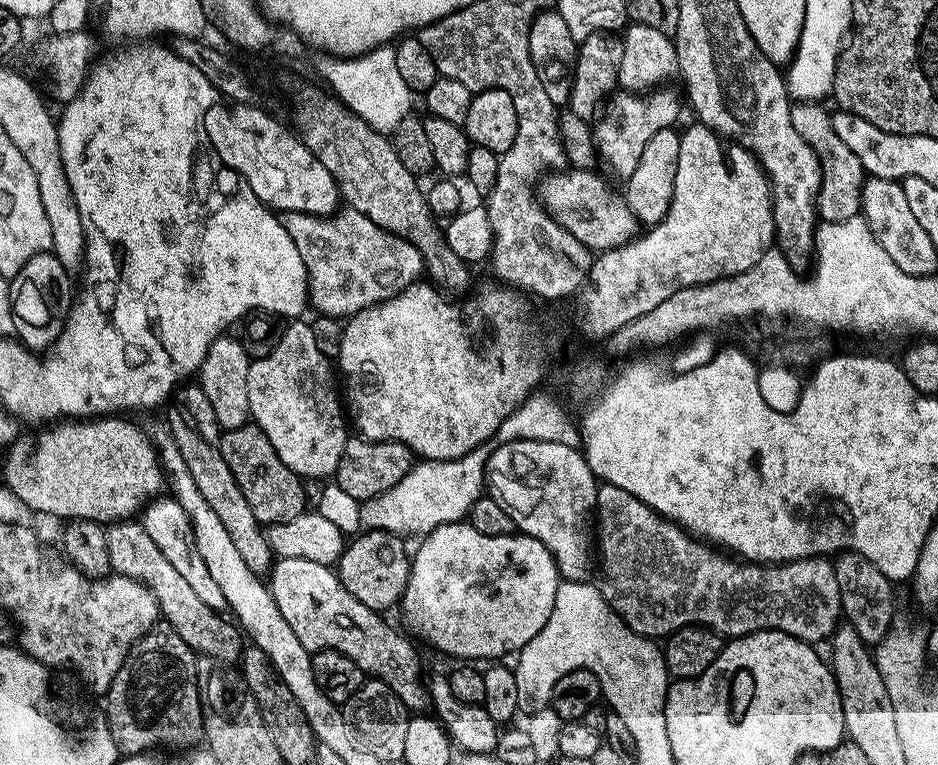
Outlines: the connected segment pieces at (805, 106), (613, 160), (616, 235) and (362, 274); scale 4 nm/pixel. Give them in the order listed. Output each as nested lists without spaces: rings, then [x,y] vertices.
[[[820,102],[793,103],[792,121],[794,122],[794,128],[798,130],[798,134],[802,134],[802,138],[806,138],[806,142],[816,152],[816,157],[820,160],[820,189],[816,199],[819,219],[826,223],[842,223],[854,215],[861,214],[860,192],[864,186],[866,173],[862,162],[858,162],[858,154],[854,154],[854,150],[850,150],[850,146],[846,146],[846,142],[842,142],[842,138],[838,138],[838,134],[834,134],[829,109],[824,109],[824,106]]]
[[[660,86],[643,94],[636,90],[616,90],[603,101],[600,121],[594,124],[594,148],[608,163],[609,170],[621,176],[621,181],[627,182],[634,174],[638,158],[642,158],[642,150],[646,150],[646,142],[650,142],[658,130],[666,130],[677,123],[682,96],[668,87],[672,86]]]
[[[572,168],[557,170],[545,175],[542,180],[542,203],[549,216],[569,231],[584,246],[604,252],[635,240],[642,224],[637,220],[632,207],[623,195],[615,196],[608,184],[593,170]]]
[[[349,206],[341,207],[330,216],[290,212],[283,217],[283,221],[290,238],[294,238],[294,244],[298,246],[298,254],[302,254],[308,275],[310,304],[313,309],[317,308],[315,311],[319,315],[337,318],[353,316],[372,304],[380,304],[391,296],[397,296],[425,275],[424,255],[411,239],[378,227],[366,214]]]

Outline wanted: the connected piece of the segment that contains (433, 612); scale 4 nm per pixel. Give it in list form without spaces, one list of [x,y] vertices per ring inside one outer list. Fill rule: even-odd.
[[[457,522],[455,524],[439,524],[434,531],[427,533],[419,541],[420,549],[416,556],[411,557],[410,567],[408,569],[408,583],[404,586],[404,595],[402,597],[402,609],[404,616],[437,648],[440,652],[445,652],[448,656],[457,656],[460,662],[480,662],[476,660],[488,660],[491,656],[500,656],[503,652],[515,653],[524,647],[528,640],[534,638],[536,634],[547,626],[551,618],[551,612],[555,608],[555,596],[558,594],[558,588],[562,581],[558,561],[552,555],[552,551],[547,548],[540,540],[535,540],[533,536],[523,534],[513,534],[510,536],[487,536],[475,528],[471,522]]]

